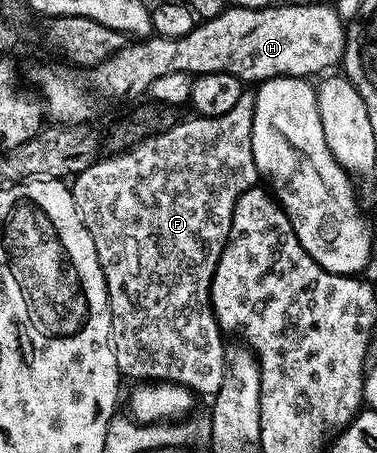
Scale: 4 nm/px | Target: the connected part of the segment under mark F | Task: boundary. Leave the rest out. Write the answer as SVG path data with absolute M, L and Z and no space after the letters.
M243 95L240 103L236 103L236 107L232 107L232 111L212 118L214 153L198 153L197 123L199 124L199 122L197 120L194 120L195 122L179 120L177 123L147 136L138 144L129 146L125 151L115 152L113 154L115 157L110 157L107 161L105 159L95 161L83 173L79 173L73 178L74 202L78 213L82 216L82 222L92 235L92 243L96 243L96 255L100 257L100 267L104 271L106 290L110 300L110 341L114 345L118 371L123 378L138 377L134 379L142 383L171 381L174 385L182 385L198 395L201 393L213 395L220 391L220 383L224 379L224 371L226 370L226 345L224 344L224 334L214 319L214 308L210 306L210 284L214 278L216 263L224 251L226 241L230 238L230 224L238 197L244 191L255 188L260 181L258 168L252 159L253 118L254 98L250 95Z

